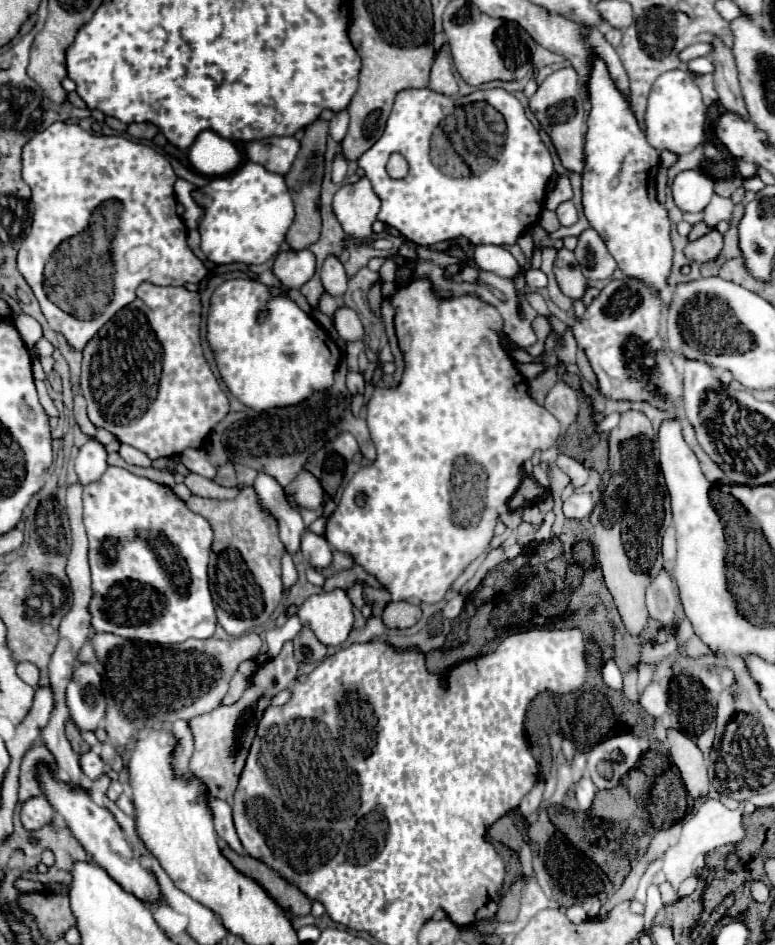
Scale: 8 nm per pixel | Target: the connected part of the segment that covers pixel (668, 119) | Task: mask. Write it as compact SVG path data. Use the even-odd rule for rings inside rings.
M671 70L659 76L649 94L649 104L645 112L645 136L653 148L659 152L669 150L675 154L687 154L705 142L705 116L707 108L701 100L701 90L695 84L695 76L683 70ZM649 128L649 134L647 134Z

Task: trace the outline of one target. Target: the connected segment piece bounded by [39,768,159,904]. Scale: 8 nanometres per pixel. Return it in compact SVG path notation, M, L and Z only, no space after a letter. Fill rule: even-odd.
M47 768L39 770L39 780L49 802L53 804L55 812L59 812L65 818L67 828L81 842L87 854L91 854L93 862L103 866L103 870L107 870L107 874L111 874L111 878L115 878L115 882L119 882L123 890L135 894L137 898L143 898L143 902L155 904L159 900L159 886L155 886L155 878L151 878L151 870L143 868L139 856L131 850L131 846L127 846L127 840L123 838L123 830L119 830L119 824L115 822L113 814L107 808L97 806L87 792L75 792L73 788L51 776L53 774Z

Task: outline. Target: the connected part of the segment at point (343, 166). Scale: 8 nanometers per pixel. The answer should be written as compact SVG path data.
M335 156L333 162L333 182L343 182L347 176L347 160L343 156Z

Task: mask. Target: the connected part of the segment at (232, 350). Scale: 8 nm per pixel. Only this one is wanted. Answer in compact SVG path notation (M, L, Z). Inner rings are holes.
M227 280L213 292L207 320L207 340L215 352L217 368L229 392L239 402L259 412L269 408L297 406L311 394L329 390L337 364L341 362L339 346L315 320L311 320L309 314L305 314L287 296L273 296L265 284L255 280ZM261 312L267 312L263 322L257 320Z

